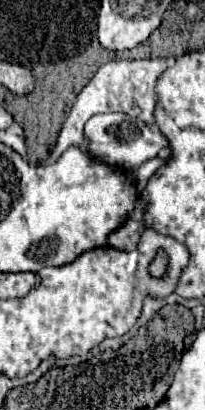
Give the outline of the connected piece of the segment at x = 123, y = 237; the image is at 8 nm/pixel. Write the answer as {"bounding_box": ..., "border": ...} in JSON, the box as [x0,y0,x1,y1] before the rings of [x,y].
{"bounding_box":[108,218,140,250],"border":[[[126,218],[126,222],[108,234],[108,246],[118,248],[118,250],[134,250],[138,246],[140,232],[138,232],[138,222],[134,218]]]}

